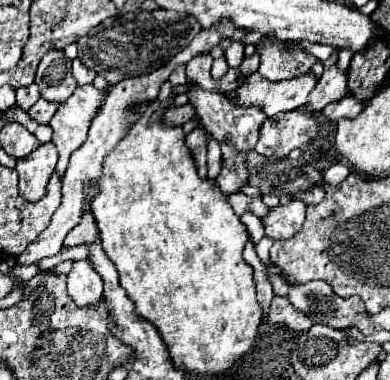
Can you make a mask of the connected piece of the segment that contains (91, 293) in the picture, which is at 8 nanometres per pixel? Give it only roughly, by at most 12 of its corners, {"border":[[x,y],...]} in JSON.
{"border":[[77,261],[67,279],[69,297],[97,309],[103,279],[89,261]]}

